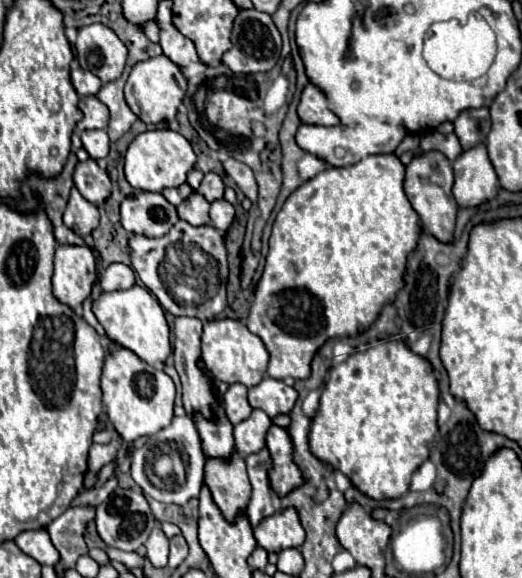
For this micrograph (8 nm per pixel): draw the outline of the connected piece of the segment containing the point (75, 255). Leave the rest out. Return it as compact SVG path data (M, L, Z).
M59 245L55 253L53 295L59 303L77 309L91 293L95 281L95 259L89 247Z

